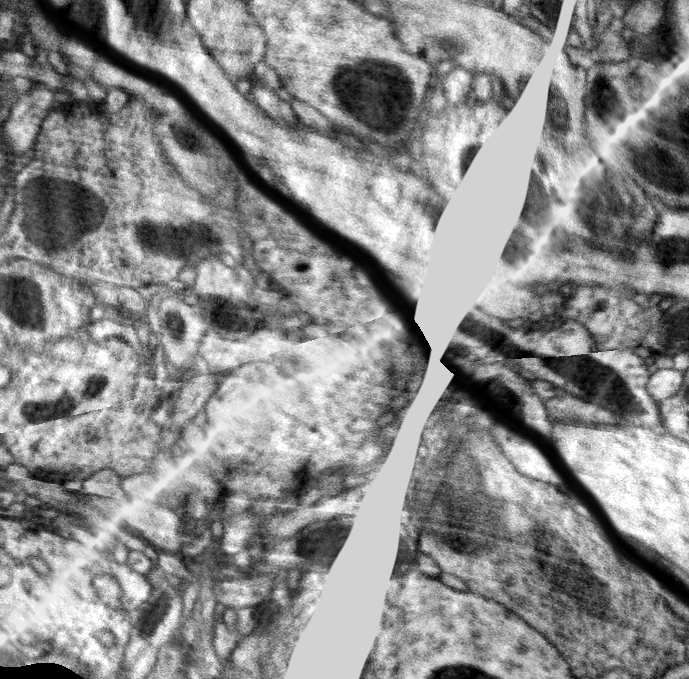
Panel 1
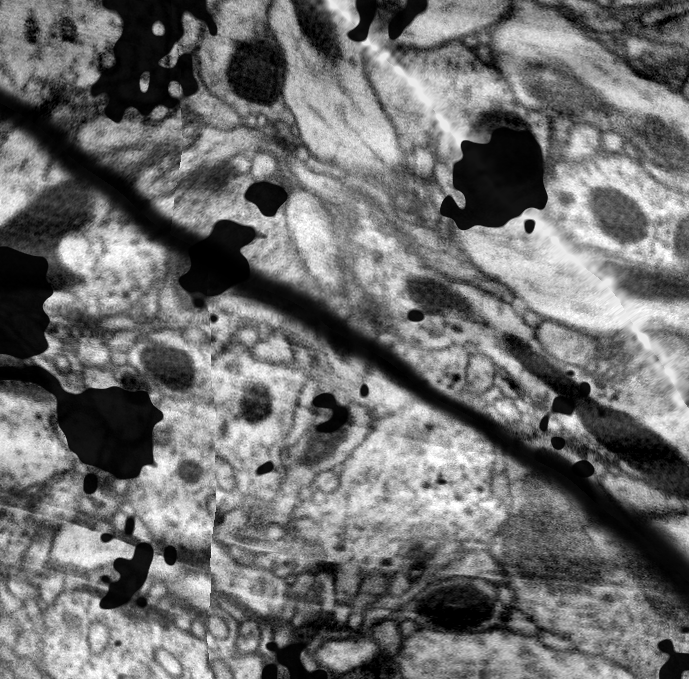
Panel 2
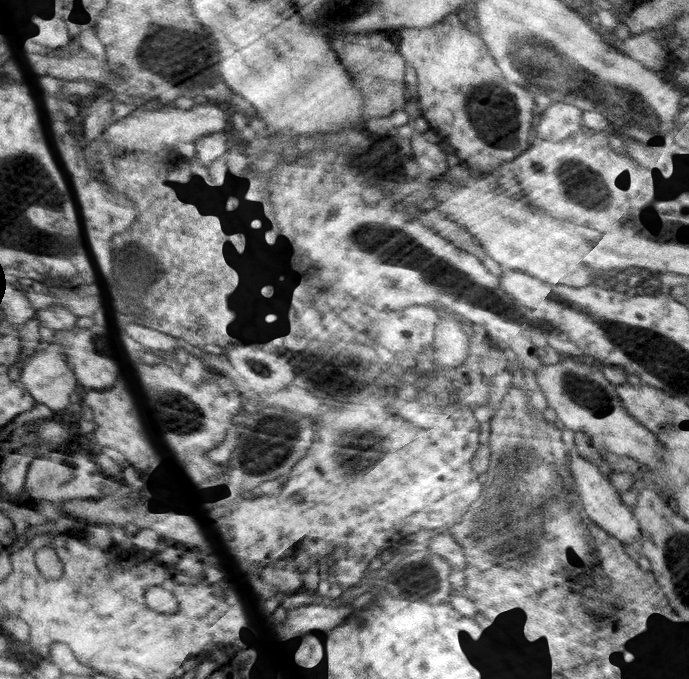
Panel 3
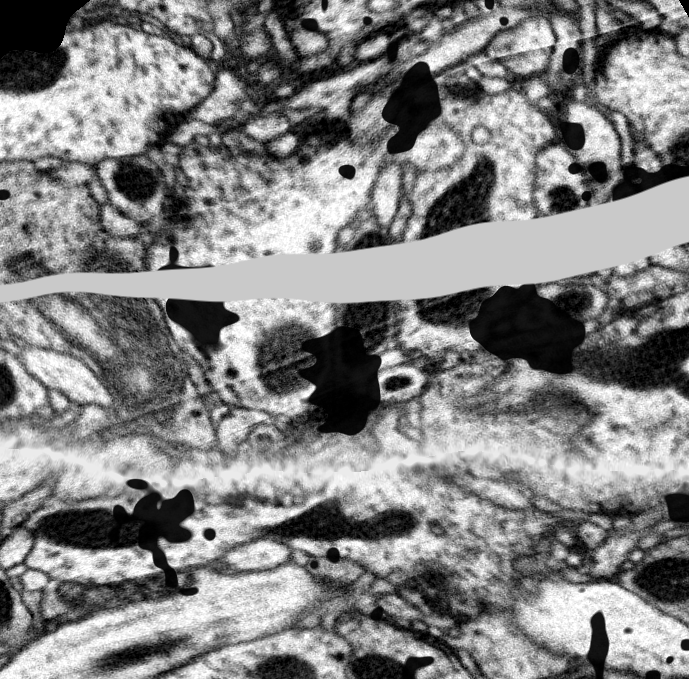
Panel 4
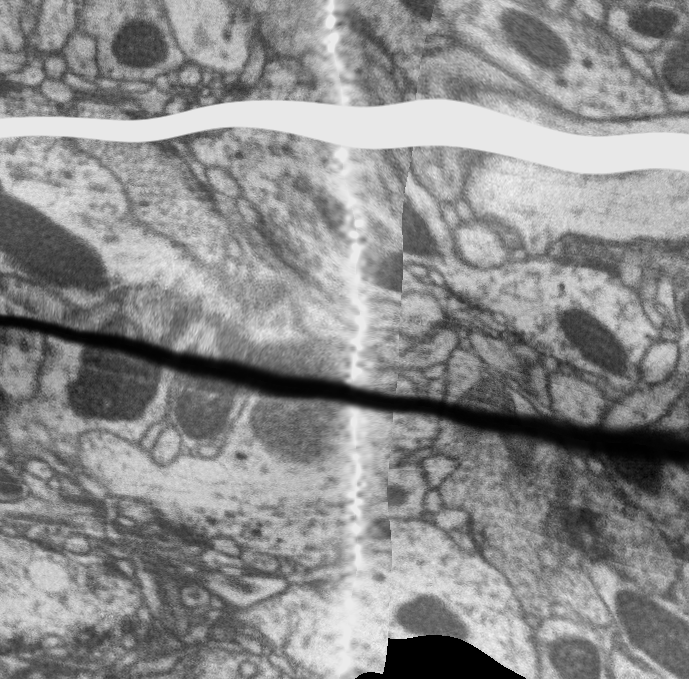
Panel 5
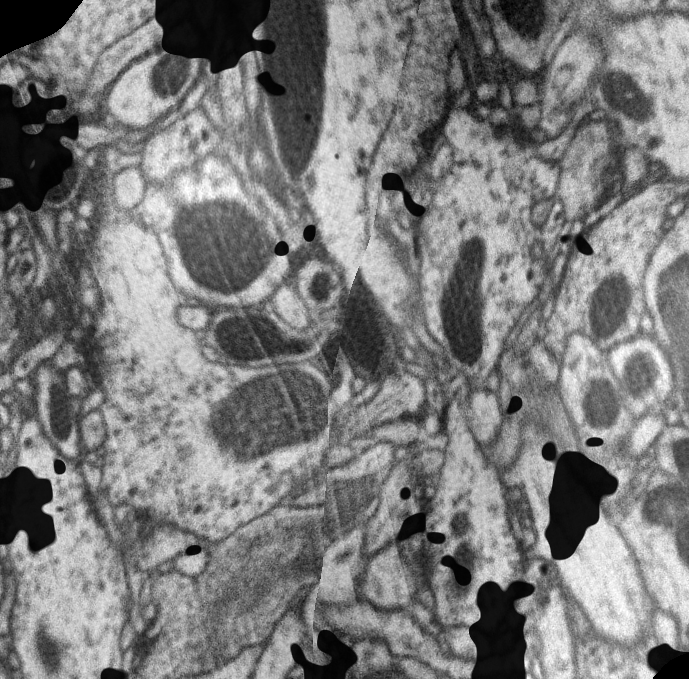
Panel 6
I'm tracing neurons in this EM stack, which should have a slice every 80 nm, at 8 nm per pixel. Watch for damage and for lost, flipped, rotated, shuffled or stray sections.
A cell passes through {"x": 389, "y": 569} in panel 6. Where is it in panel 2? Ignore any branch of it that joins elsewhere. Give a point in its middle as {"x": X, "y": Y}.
{"x": 632, "y": 497}

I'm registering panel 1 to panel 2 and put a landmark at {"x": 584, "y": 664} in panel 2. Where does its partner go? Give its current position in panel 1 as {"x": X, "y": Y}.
{"x": 484, "y": 609}

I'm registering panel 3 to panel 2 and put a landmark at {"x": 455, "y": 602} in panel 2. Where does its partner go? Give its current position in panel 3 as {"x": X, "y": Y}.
{"x": 414, "y": 574}

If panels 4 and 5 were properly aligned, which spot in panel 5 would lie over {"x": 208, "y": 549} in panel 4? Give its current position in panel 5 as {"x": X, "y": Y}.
{"x": 523, "y": 274}

